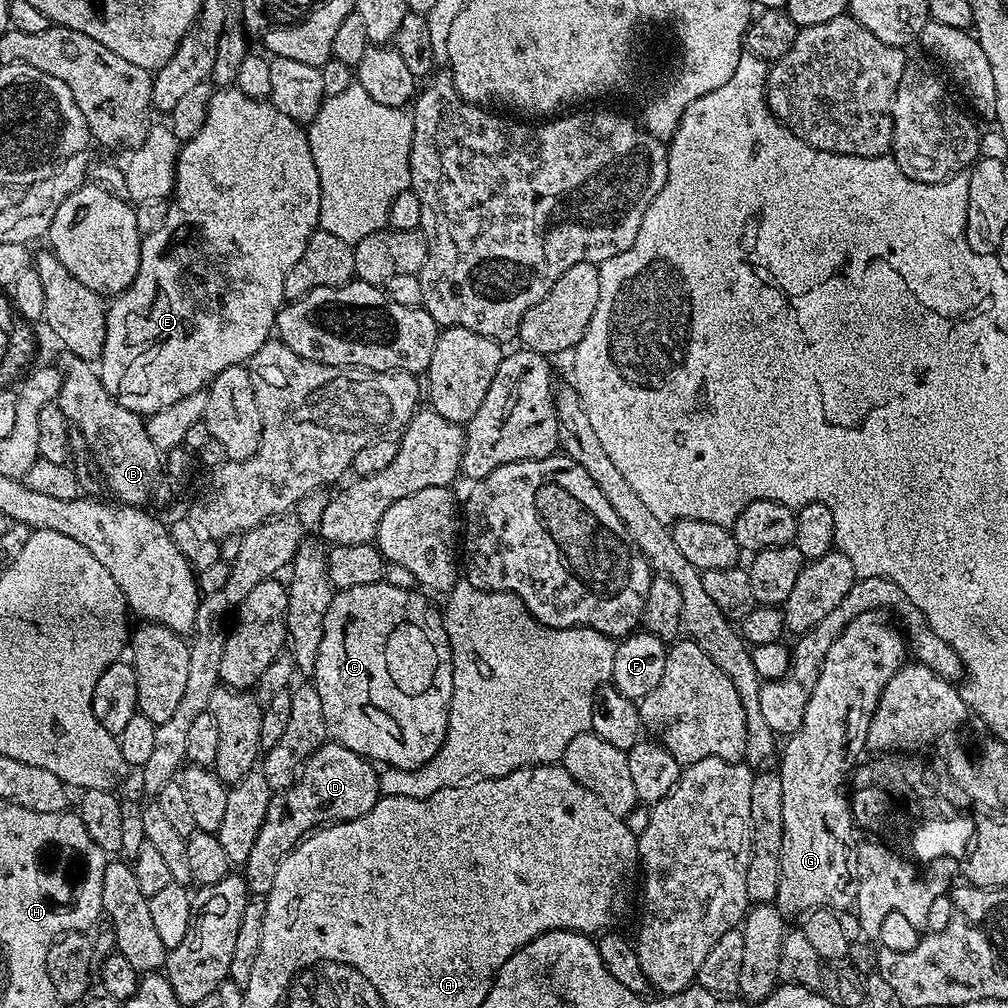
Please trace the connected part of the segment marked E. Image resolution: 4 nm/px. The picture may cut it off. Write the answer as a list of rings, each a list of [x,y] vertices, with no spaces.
[[[234,86],[222,88],[213,91],[210,98],[210,110],[202,130],[198,130],[198,134],[194,134],[194,138],[183,141],[180,149],[180,155],[176,158],[176,182],[172,185],[172,195],[168,205],[168,213],[166,220],[162,226],[153,233],[145,235],[140,241],[140,261],[138,262],[138,274],[134,274],[134,282],[130,282],[130,286],[125,292],[120,293],[107,305],[108,321],[106,322],[106,342],[104,349],[98,361],[98,371],[100,380],[104,387],[108,389],[109,394],[116,399],[122,406],[126,406],[126,410],[134,410],[139,412],[141,416],[147,418],[153,412],[162,410],[166,406],[170,406],[174,402],[178,402],[182,398],[186,398],[190,394],[201,391],[205,386],[211,384],[212,380],[222,370],[226,370],[231,364],[244,364],[253,354],[257,352],[264,343],[273,335],[276,326],[276,313],[280,311],[285,303],[284,299],[284,283],[286,282],[286,274],[290,274],[290,266],[294,266],[294,262],[298,262],[298,258],[302,256],[302,250],[306,250],[306,242],[312,237],[312,233],[317,231],[320,223],[320,179],[318,178],[318,170],[314,166],[314,158],[310,154],[310,142],[308,141],[307,131],[299,124],[290,118],[286,118],[286,114],[282,114],[282,110],[278,110],[268,100],[254,100],[242,94]]]

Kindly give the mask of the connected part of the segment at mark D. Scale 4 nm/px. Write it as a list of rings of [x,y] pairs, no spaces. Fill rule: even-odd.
[[[326,742],[314,750],[294,786],[285,792],[275,793],[266,810],[262,830],[258,830],[258,838],[254,838],[254,847],[250,849],[250,858],[246,858],[242,866],[249,893],[256,898],[267,897],[278,875],[278,866],[306,834],[329,824],[362,818],[374,810],[380,798],[380,772],[373,761],[335,742]]]

